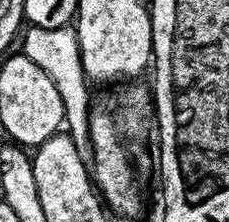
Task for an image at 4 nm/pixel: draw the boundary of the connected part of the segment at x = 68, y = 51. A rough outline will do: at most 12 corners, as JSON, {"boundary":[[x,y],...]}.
{"boundary":[[30,25],[21,52],[60,91],[65,132],[92,153],[77,32]]}

